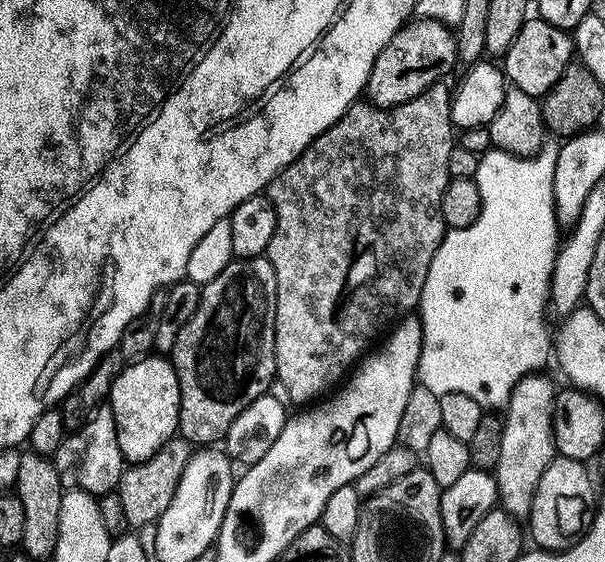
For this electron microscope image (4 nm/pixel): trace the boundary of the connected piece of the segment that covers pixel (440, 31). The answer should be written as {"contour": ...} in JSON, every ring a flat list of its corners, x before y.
{"contour":[[414,18,398,29,395,37,383,45,375,65,371,65,371,77,364,94,375,107,398,107,423,93,432,83,440,83,452,67,458,66,457,37,448,23,434,19]]}

